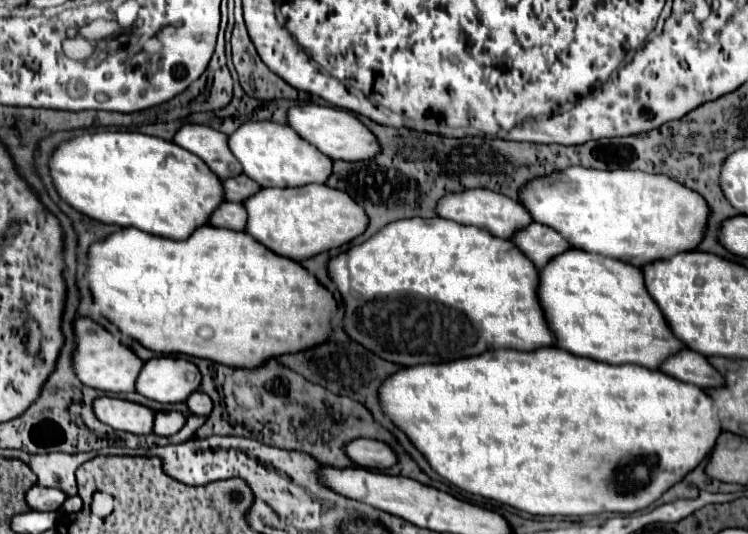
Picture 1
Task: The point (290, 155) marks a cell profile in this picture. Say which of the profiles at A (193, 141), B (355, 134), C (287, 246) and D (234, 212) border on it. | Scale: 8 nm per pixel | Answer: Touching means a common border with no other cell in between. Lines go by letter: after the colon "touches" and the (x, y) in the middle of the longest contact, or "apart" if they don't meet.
A: touches (234, 154)
B: touches (309, 143)
C: touches (294, 186)
D: apart

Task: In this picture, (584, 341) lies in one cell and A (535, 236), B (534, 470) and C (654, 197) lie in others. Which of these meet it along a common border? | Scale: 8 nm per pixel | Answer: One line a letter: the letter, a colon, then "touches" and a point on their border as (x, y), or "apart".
A: touches (556, 256)
B: touches (604, 362)
C: touches (607, 256)

